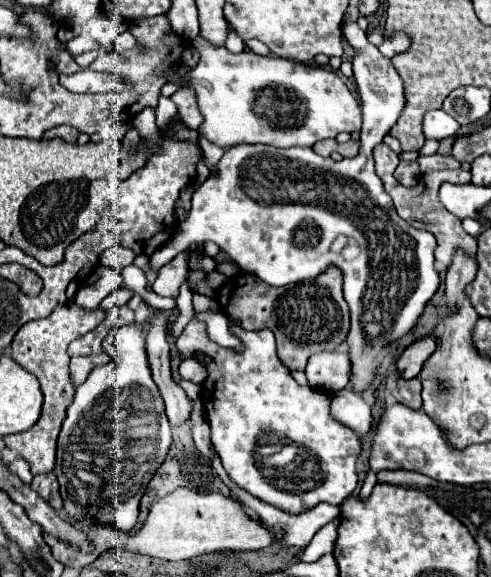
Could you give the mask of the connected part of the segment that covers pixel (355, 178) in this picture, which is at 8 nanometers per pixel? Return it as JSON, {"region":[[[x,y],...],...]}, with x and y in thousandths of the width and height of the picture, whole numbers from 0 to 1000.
{"region":[[[711,38],[699,45],[699,62],[707,66],[707,73],[727,87],[727,97],[719,104],[719,128],[723,128],[723,142],[727,142],[727,156],[731,156],[731,166],[735,166],[735,187],[739,187],[739,222],[735,222],[735,260],[723,274],[699,274],[695,281],[682,281],[678,274],[658,274],[650,270],[646,263],[637,263],[637,256],[613,256],[613,253],[601,253],[601,256],[560,256],[560,253],[544,253],[544,250],[487,250],[487,253],[475,253],[466,260],[458,260],[458,270],[446,277],[446,298],[426,305],[393,336],[393,347],[389,347],[389,367],[385,367],[385,378],[377,385],[365,388],[360,402],[352,406],[352,412],[328,426],[312,444],[308,444],[308,461],[316,468],[324,468],[336,454],[348,454],[365,437],[373,437],[389,419],[401,419],[401,423],[413,423],[413,419],[438,419],[446,423],[446,430],[454,437],[466,440],[466,447],[499,471],[507,475],[519,475],[527,478],[540,492],[548,496],[580,496],[580,492],[593,492],[593,489],[609,489],[609,485],[625,485],[625,482],[642,482],[650,478],[658,468],[666,468],[666,461],[686,461],[690,468],[699,468],[699,478],[703,478],[703,520],[715,534],[715,572],[711,572],[711,617],[715,617],[715,634],[719,634],[719,652],[715,652],[715,672],[727,679],[727,683],[743,683],[752,679],[752,672],[764,669],[764,620],[784,614],[788,610],[788,600],[792,589],[813,589],[825,575],[833,575],[845,562],[849,562],[849,551],[862,544],[862,534],[870,527],[870,520],[886,510],[890,496],[894,496],[894,478],[890,478],[890,468],[886,468],[886,444],[882,444],[882,433],[890,426],[890,416],[882,406],[866,402],[866,399],[849,399],[841,392],[833,392],[809,367],[804,367],[804,357],[800,357],[800,347],[796,340],[784,333],[780,326],[780,315],[776,308],[764,302],[764,284],[760,284],[760,270],[756,270],[756,260],[760,253],[768,253],[780,236],[796,225],[796,218],[809,211],[813,198],[821,194],[825,187],[825,153],[821,153],[821,139],[817,132],[809,128],[809,121],[800,118],[800,107],[788,104],[752,69],[747,69],[747,59],[743,52],[731,49],[727,38]]]}

